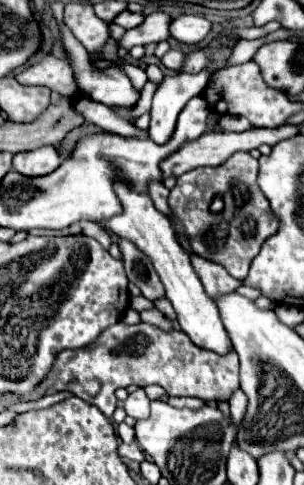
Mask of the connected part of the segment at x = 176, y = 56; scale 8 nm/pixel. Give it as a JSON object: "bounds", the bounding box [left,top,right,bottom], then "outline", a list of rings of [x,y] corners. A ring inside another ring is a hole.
{"bounds":[162,49,186,71],"outline":[[[170,49],[164,57],[162,57],[162,63],[168,67],[168,69],[174,69],[174,71],[180,71],[182,65],[186,61],[186,55],[182,51],[176,51],[176,49]],[[166,61],[166,63],[164,63]]]}

